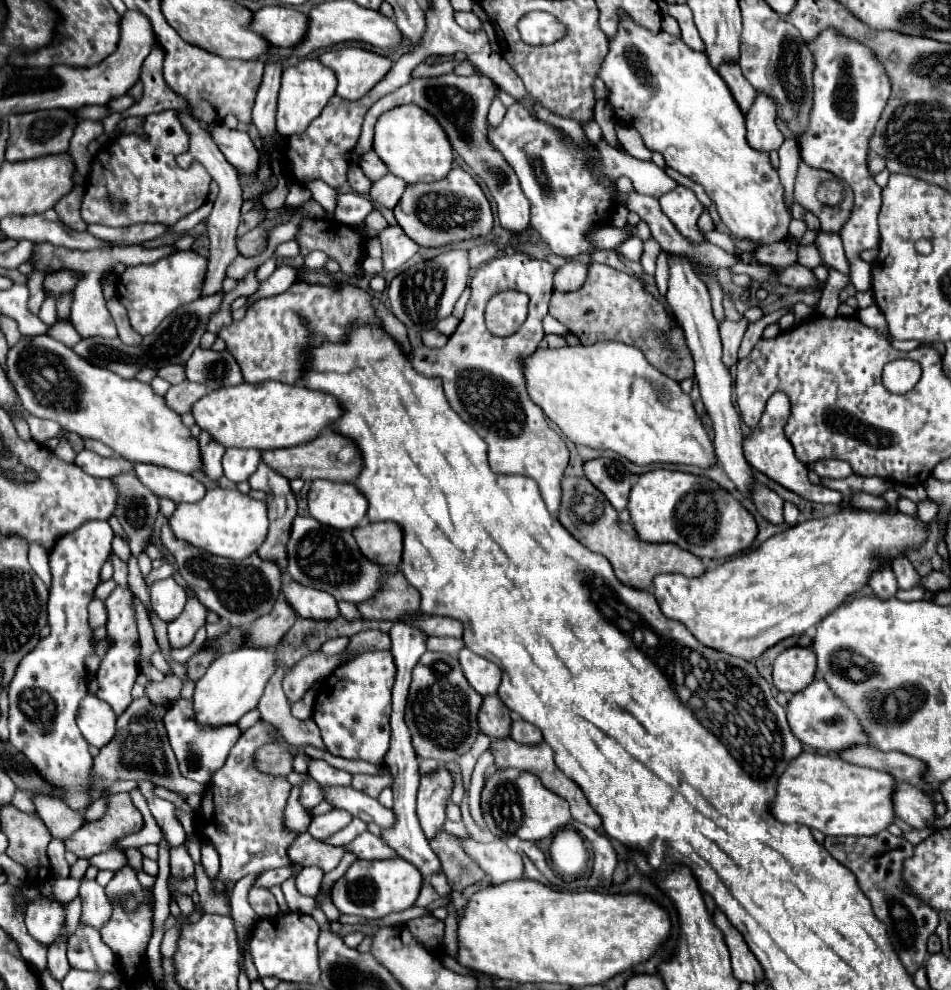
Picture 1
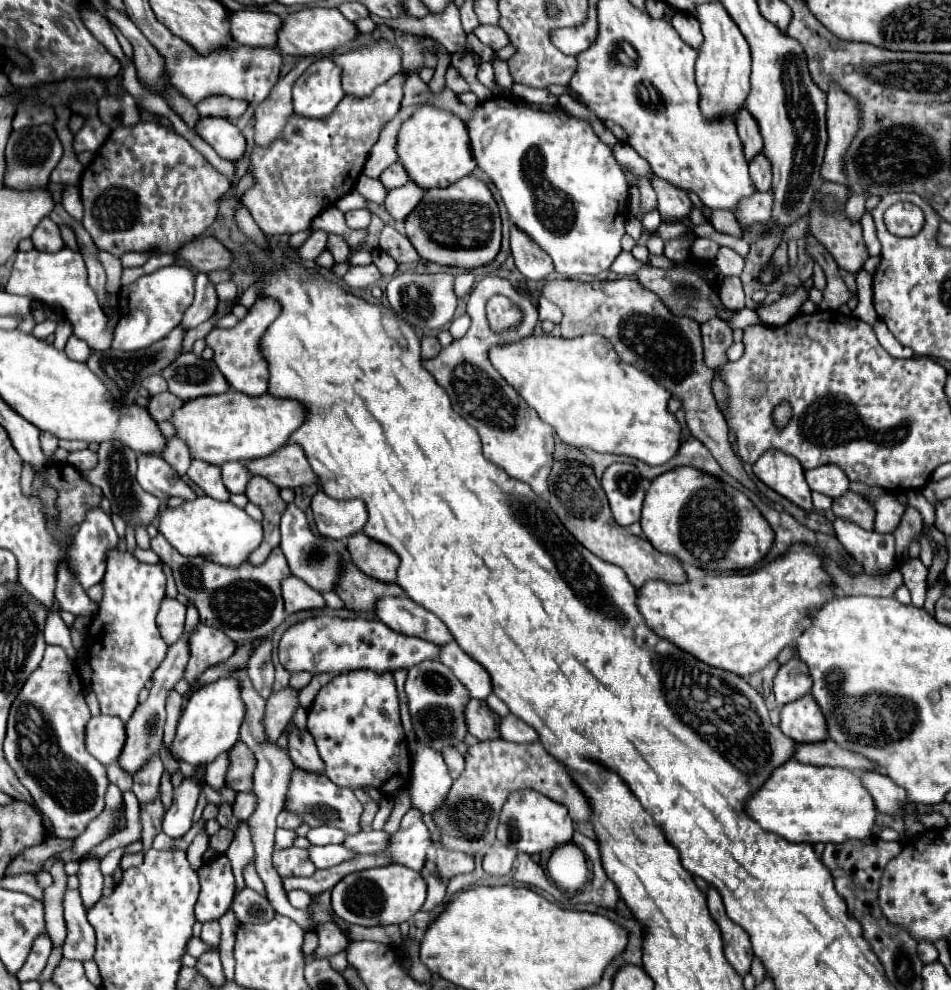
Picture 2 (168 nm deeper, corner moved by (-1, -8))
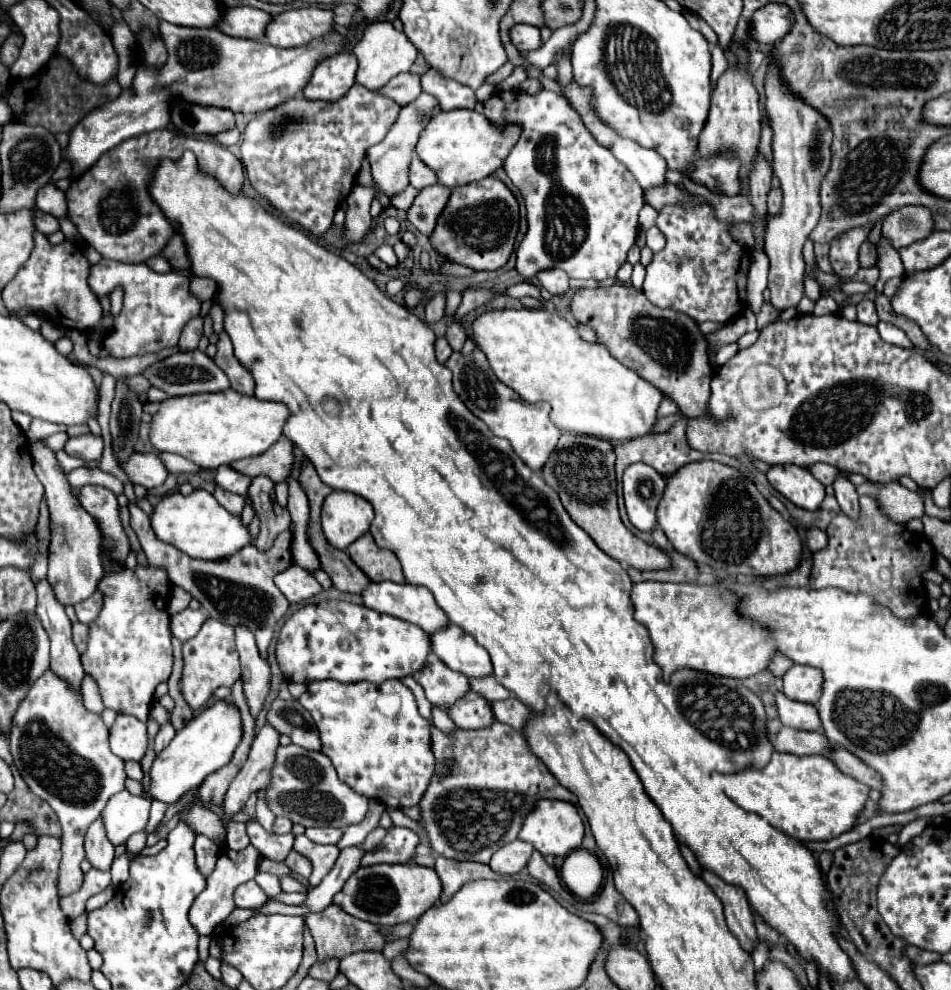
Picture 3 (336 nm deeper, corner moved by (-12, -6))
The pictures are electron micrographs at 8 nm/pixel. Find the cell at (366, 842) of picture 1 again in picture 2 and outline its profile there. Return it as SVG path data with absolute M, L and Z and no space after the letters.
M337 844L337 846L309 846L307 852L309 852L309 858L317 870L337 866L339 862L345 862L347 858L355 858L355 854L347 854L347 850L343 850L341 844Z

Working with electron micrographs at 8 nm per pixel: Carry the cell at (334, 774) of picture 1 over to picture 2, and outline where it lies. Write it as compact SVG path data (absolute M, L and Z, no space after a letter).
M291 720L285 728L289 744L289 756L295 766L303 766L303 770L323 770L323 760L319 758L319 752L315 750L315 742L309 734L309 730L299 730L295 722Z

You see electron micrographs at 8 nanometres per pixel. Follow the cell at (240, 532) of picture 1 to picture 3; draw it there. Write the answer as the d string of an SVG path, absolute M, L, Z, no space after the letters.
M194 490L190 496L172 492L160 498L160 502L154 506L154 514L150 520L160 540L180 548L192 558L206 558L206 560L226 558L254 542L242 518L226 512L226 508L222 508L208 490Z

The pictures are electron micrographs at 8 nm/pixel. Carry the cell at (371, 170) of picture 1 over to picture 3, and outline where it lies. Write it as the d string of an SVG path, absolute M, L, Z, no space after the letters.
M414 158L410 162L410 186L426 188L426 186L432 186L436 182L438 182L436 174L420 158Z

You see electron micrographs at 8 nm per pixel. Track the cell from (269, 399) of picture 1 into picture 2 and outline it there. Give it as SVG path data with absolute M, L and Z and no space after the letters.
M235 390L187 400L169 418L175 426L177 438L187 444L191 458L199 458L215 466L231 460L251 460L279 450L279 446L287 444L291 432L295 432L303 420L305 408L295 400L271 398L269 394L253 398Z

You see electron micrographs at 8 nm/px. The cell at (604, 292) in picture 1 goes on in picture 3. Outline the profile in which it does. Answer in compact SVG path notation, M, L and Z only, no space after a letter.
M624 284L576 290L570 310L578 324L590 324L590 328L594 328L598 340L608 346L612 356L636 370L658 390L666 392L686 418L710 416L708 400L712 368L708 364L708 340L700 332L696 320L690 320L682 312L656 308L646 300L642 290Z

